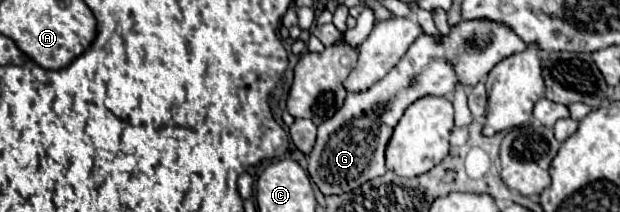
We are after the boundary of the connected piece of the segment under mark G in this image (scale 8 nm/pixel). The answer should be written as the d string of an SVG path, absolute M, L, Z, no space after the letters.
M463 20L457 26L451 28L449 34L441 36L429 36L421 34L407 50L407 54L399 60L399 64L379 82L369 86L365 92L351 92L345 98L345 104L341 110L329 118L327 122L319 124L319 136L313 152L309 154L309 176L317 184L317 188L327 194L343 194L347 190L359 188L363 182L383 176L387 172L385 168L385 148L391 140L393 128L401 120L405 108L413 104L421 96L447 96L453 94L457 84L463 84L465 88L473 88L477 82L481 82L489 70L499 64L501 60L509 58L511 54L527 50L527 44L505 24L491 22L491 20Z

